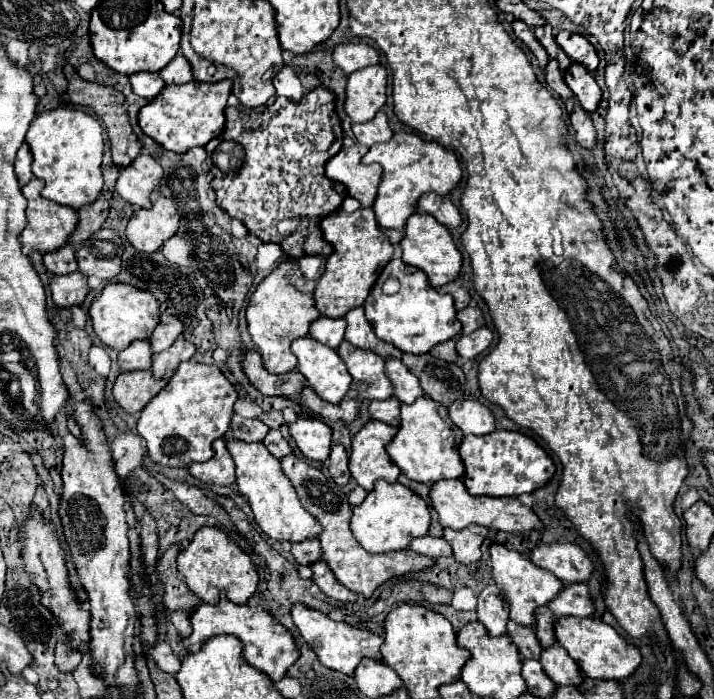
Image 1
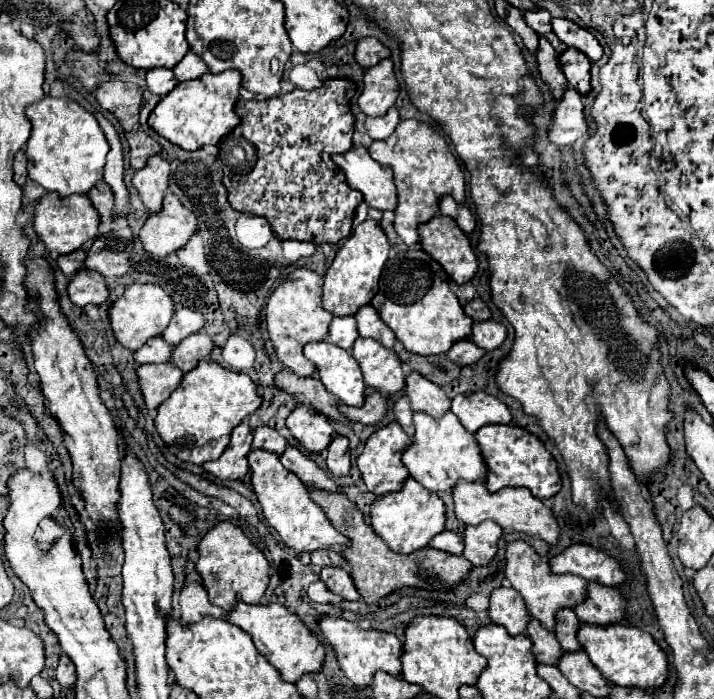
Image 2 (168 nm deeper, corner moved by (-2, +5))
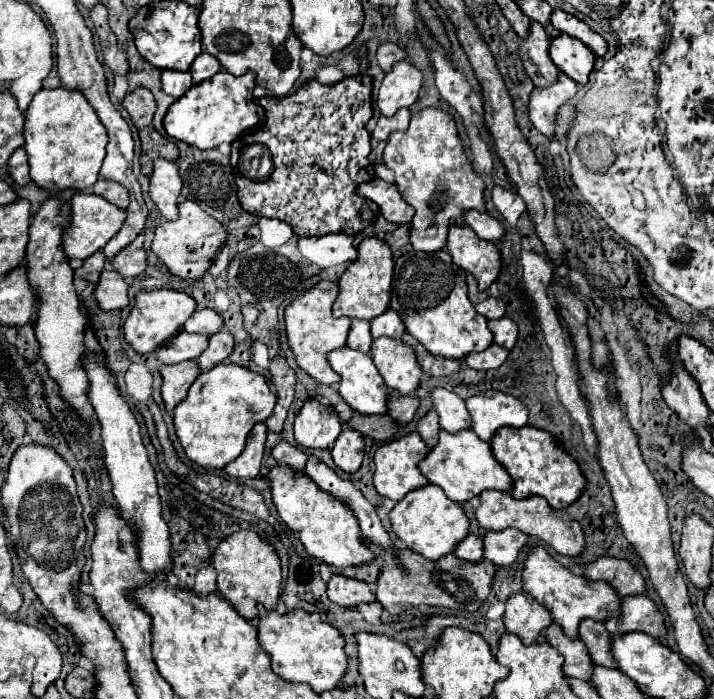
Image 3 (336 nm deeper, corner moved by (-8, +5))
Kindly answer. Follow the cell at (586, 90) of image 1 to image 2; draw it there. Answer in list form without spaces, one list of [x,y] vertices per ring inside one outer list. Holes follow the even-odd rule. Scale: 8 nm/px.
[[[566,48],[562,54],[558,54],[560,68],[570,82],[572,88],[576,88],[580,94],[590,92],[590,60],[586,54],[582,54],[576,48]]]

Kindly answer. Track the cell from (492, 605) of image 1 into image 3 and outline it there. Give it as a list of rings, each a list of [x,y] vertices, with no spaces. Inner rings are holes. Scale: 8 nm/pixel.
[[[518,592],[518,596],[510,596],[510,600],[506,600],[506,612],[502,620],[506,630],[520,636],[520,640],[526,644],[536,642],[544,628],[552,624],[550,612],[526,592]]]

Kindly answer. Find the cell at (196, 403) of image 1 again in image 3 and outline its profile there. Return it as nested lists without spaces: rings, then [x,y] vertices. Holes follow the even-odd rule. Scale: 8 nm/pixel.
[[[218,364],[210,372],[200,374],[190,386],[188,396],[174,408],[176,436],[186,456],[208,470],[224,468],[246,444],[246,436],[256,422],[264,422],[276,404],[262,374],[236,364]]]

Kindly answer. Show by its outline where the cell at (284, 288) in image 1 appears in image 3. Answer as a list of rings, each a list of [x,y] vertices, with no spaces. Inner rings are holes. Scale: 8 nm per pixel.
[[[322,280],[314,288],[306,290],[298,298],[294,298],[284,310],[286,336],[288,336],[290,350],[294,352],[296,364],[306,374],[310,374],[314,380],[318,380],[320,384],[338,382],[338,374],[330,368],[330,364],[326,360],[326,354],[330,350],[342,348],[346,344],[346,334],[348,334],[348,328],[350,328],[350,318],[346,318],[346,316],[334,318],[332,316],[332,302],[336,300],[336,296],[338,296],[338,286],[334,282]]]

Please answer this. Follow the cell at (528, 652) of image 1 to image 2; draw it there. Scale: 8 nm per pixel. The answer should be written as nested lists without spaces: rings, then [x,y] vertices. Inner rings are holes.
[[[532,620],[528,624],[528,636],[534,642],[534,646],[532,646],[534,650],[532,652],[534,652],[536,660],[540,664],[552,664],[552,666],[556,666],[558,660],[560,660],[560,654],[564,654],[564,650],[560,646],[560,642],[556,640],[554,632],[546,630],[538,620]]]

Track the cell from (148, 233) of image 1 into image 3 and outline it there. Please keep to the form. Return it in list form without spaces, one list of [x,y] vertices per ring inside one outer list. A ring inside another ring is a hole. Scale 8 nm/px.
[[[184,200],[178,204],[180,216],[178,220],[164,222],[156,228],[154,240],[152,240],[152,252],[168,266],[168,270],[180,278],[200,278],[204,276],[206,268],[212,264],[214,252],[224,244],[226,240],[226,230],[224,226],[206,214],[196,202]]]

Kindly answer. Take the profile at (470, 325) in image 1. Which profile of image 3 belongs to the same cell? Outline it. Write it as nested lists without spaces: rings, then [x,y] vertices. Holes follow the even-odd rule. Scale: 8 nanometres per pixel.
[[[486,298],[480,304],[476,304],[476,312],[486,316],[488,320],[502,318],[504,316],[504,308],[506,308],[506,302],[502,298]]]

